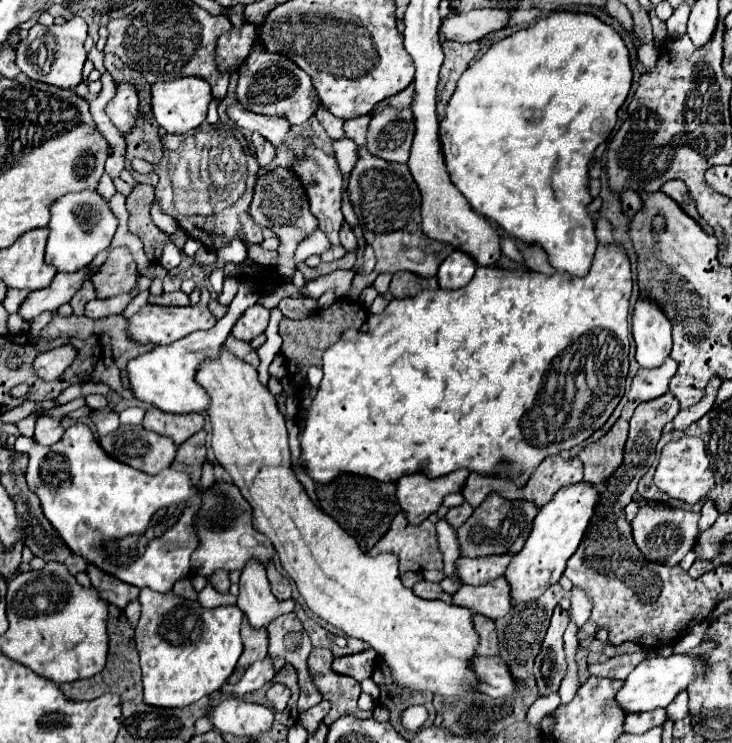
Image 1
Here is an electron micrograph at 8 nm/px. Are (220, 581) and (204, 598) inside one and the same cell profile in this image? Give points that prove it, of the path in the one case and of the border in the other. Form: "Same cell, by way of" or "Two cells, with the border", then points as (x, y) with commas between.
Two cells, with the border (206, 583), (210, 583), (218, 592), (229, 594)

